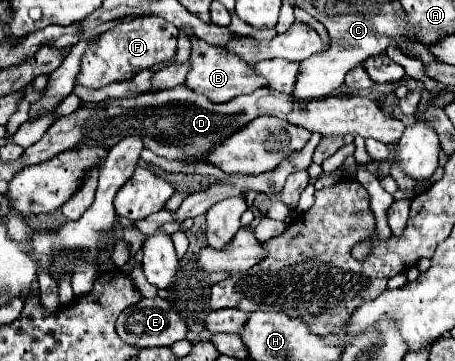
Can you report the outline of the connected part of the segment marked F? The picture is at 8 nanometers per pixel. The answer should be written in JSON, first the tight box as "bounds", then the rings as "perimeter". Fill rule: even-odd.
{"bounds":[76,16,178,90],"perimeter":[[[144,16],[144,18],[126,18],[100,34],[92,46],[88,46],[88,52],[84,52],[84,58],[80,60],[80,74],[76,76],[76,84],[82,84],[86,88],[98,90],[112,82],[124,82],[130,80],[136,72],[160,66],[164,62],[174,60],[176,54],[176,36],[178,28],[164,18],[158,16]]]}

